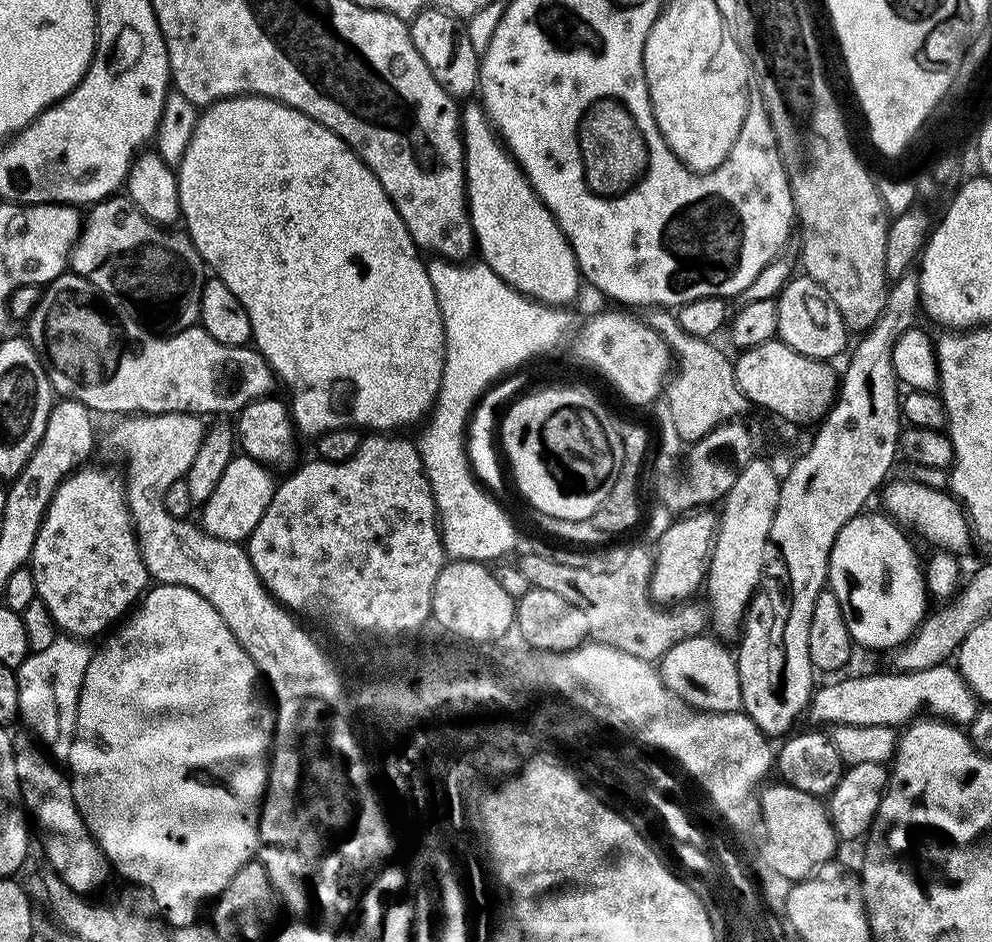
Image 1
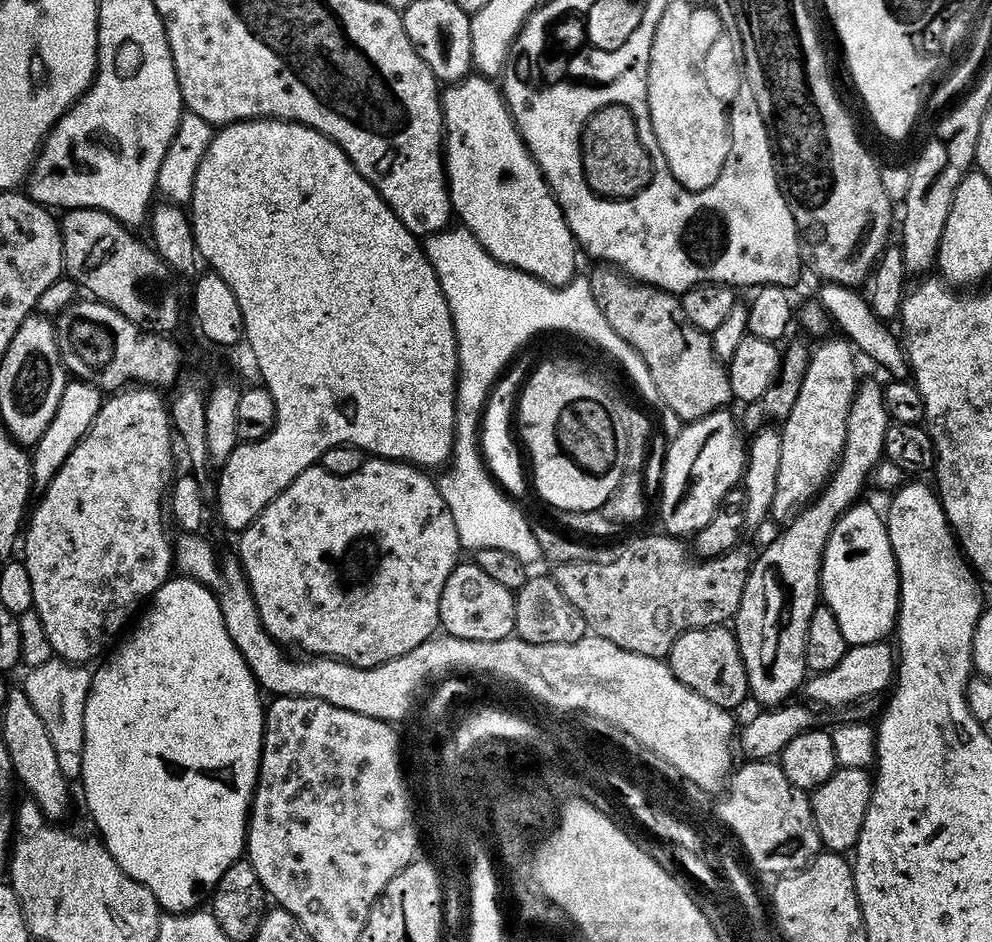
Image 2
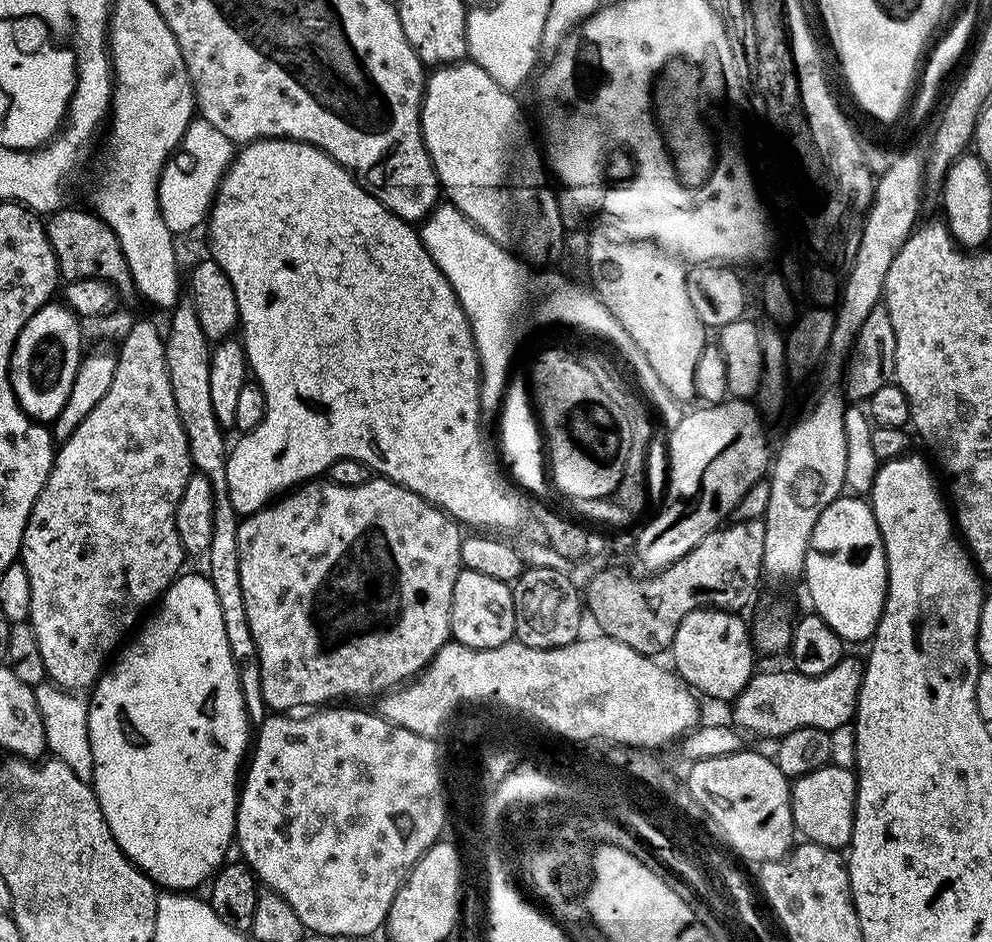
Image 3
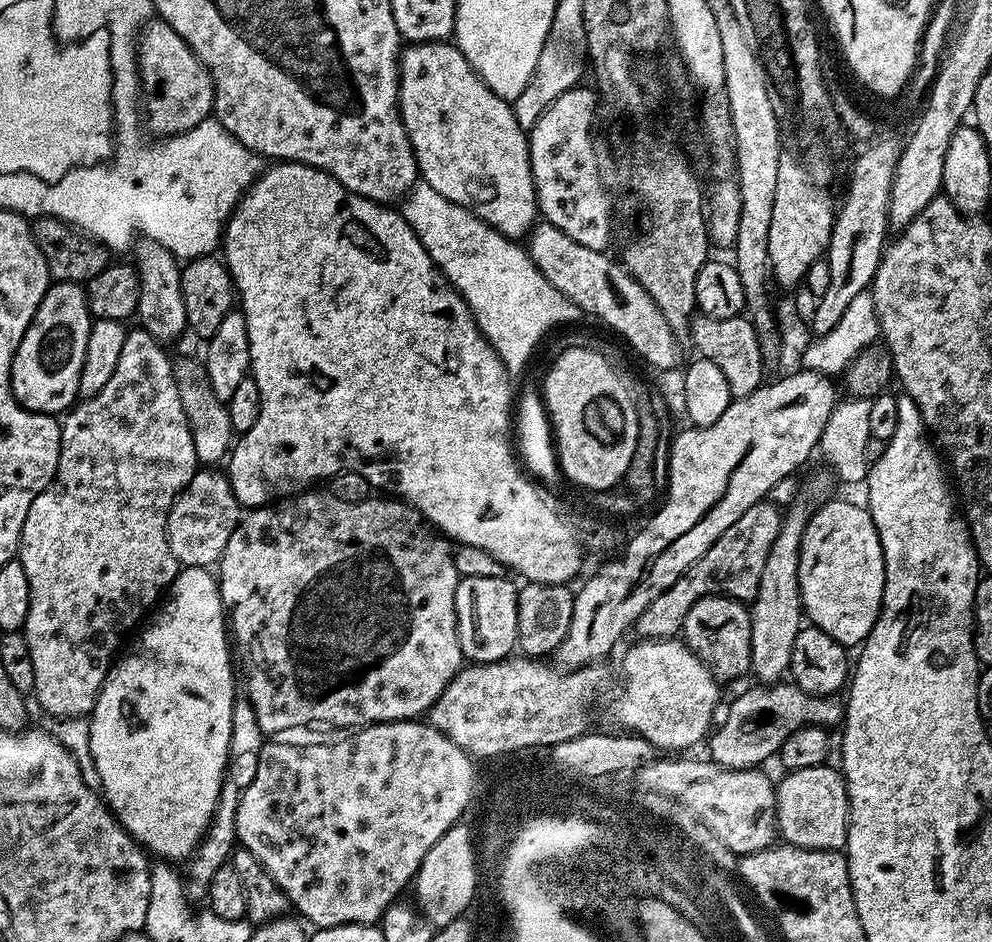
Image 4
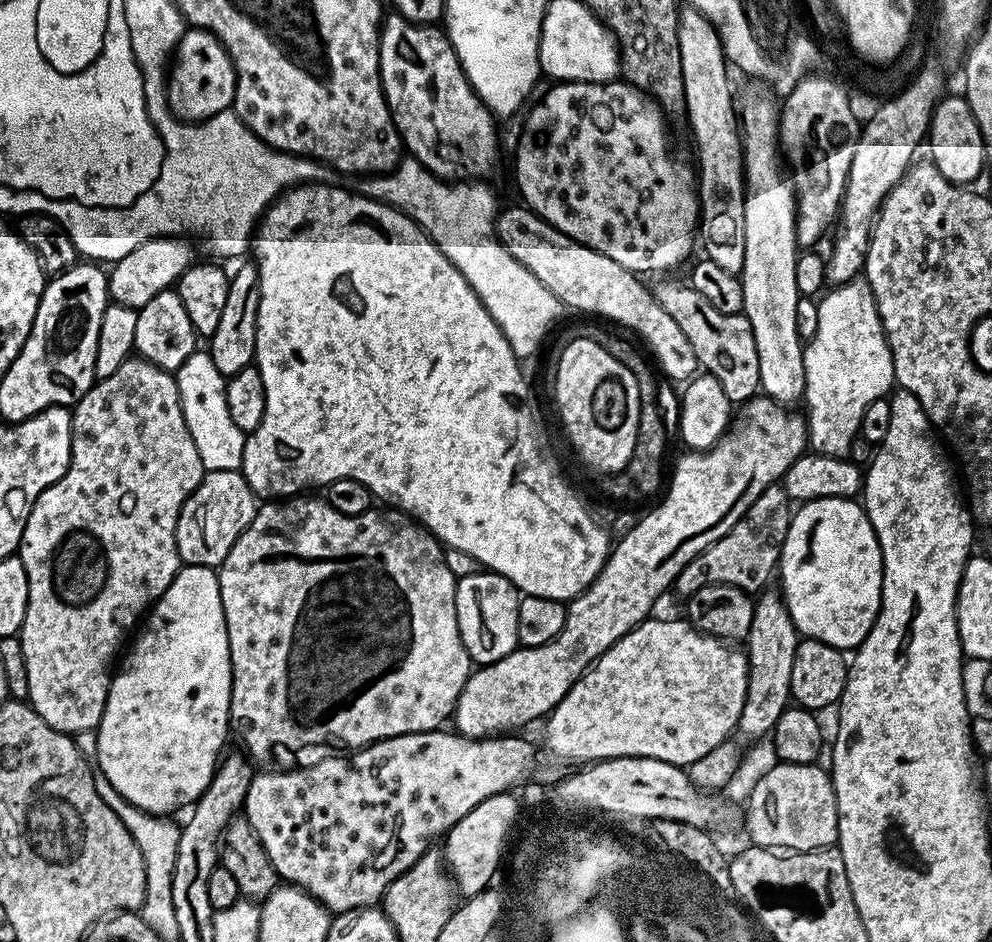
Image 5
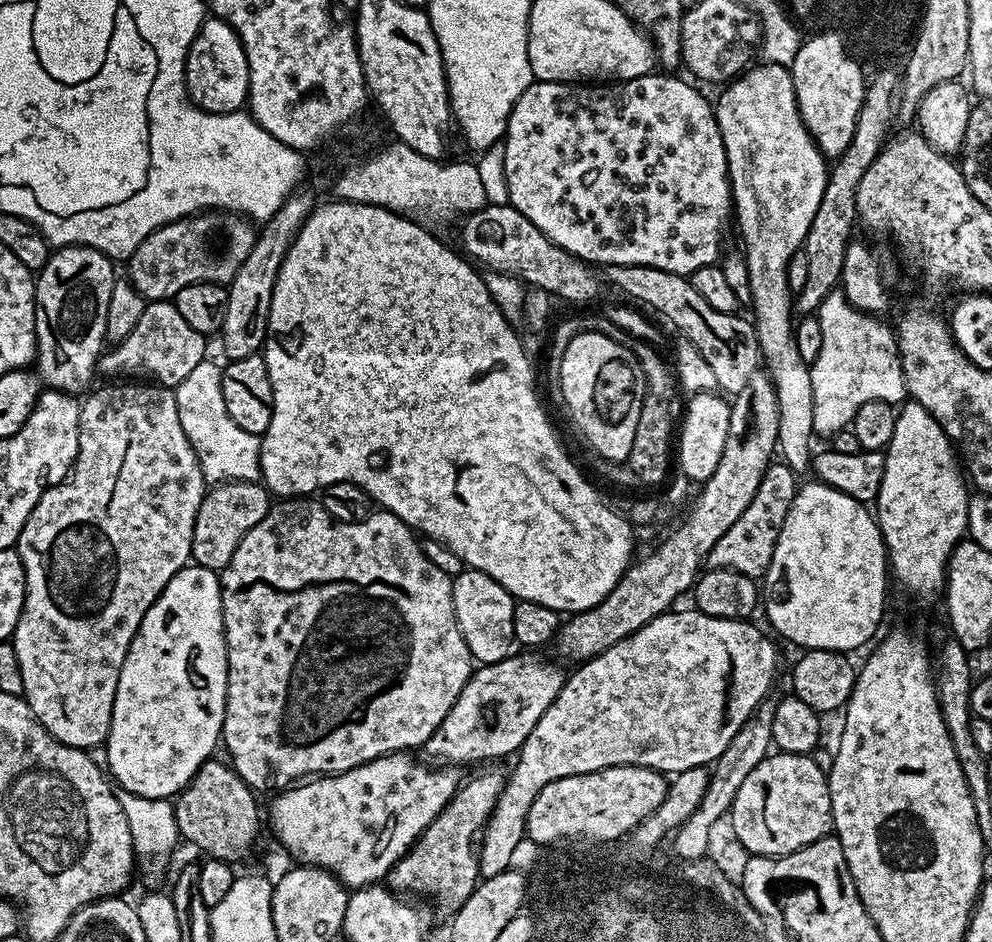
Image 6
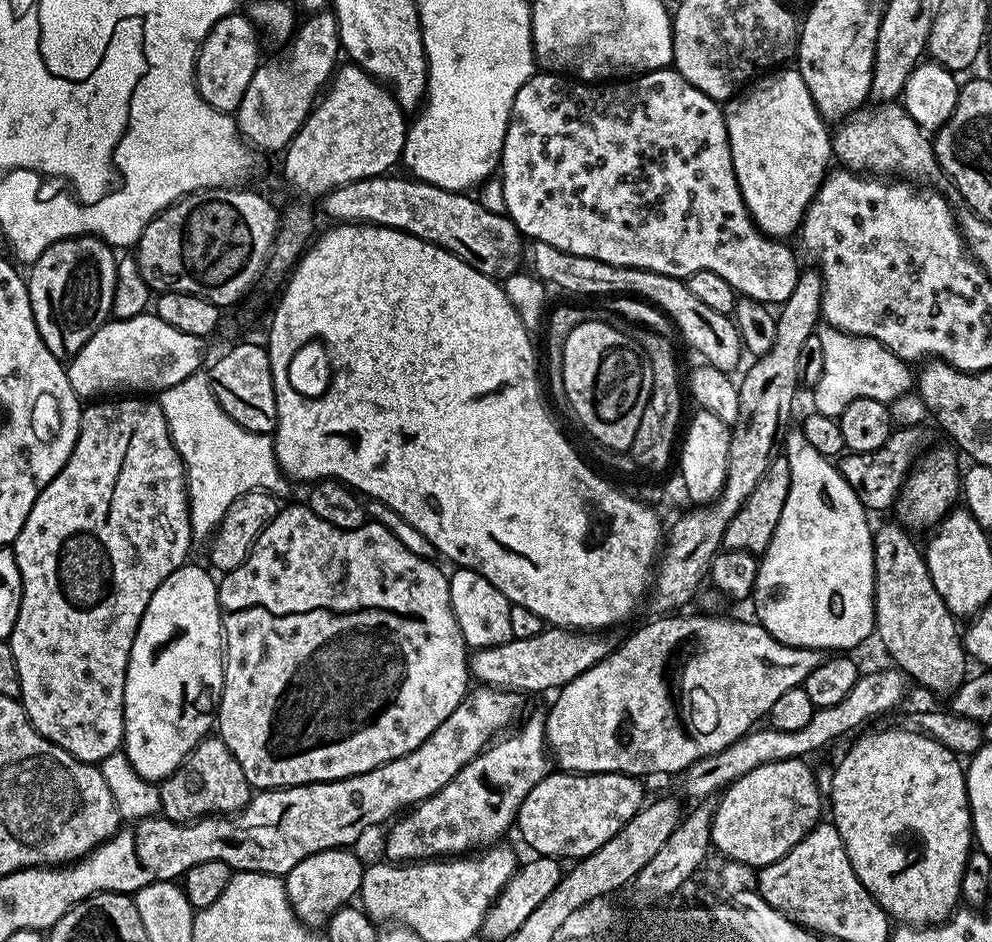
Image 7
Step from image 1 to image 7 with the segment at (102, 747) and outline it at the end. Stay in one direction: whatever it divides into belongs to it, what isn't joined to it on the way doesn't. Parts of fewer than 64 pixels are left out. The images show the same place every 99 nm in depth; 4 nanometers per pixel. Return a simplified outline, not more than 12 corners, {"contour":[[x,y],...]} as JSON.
{"contour":[[192,562],[150,598],[122,751],[165,780],[213,731],[226,645]]}

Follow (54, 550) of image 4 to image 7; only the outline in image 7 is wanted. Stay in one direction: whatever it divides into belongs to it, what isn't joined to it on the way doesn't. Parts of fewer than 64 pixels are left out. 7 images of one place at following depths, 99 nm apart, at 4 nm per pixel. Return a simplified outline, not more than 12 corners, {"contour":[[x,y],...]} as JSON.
{"contour":[[108,398],[10,551],[28,721],[124,742],[130,650],[194,545],[152,398]]}

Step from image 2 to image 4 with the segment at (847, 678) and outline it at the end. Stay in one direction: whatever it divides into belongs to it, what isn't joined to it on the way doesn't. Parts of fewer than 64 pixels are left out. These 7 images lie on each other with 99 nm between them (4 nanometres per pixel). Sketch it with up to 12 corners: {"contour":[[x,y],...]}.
{"contour":[[791,682],[748,688],[711,733],[725,768],[764,766],[806,724],[839,725],[836,698]]}

